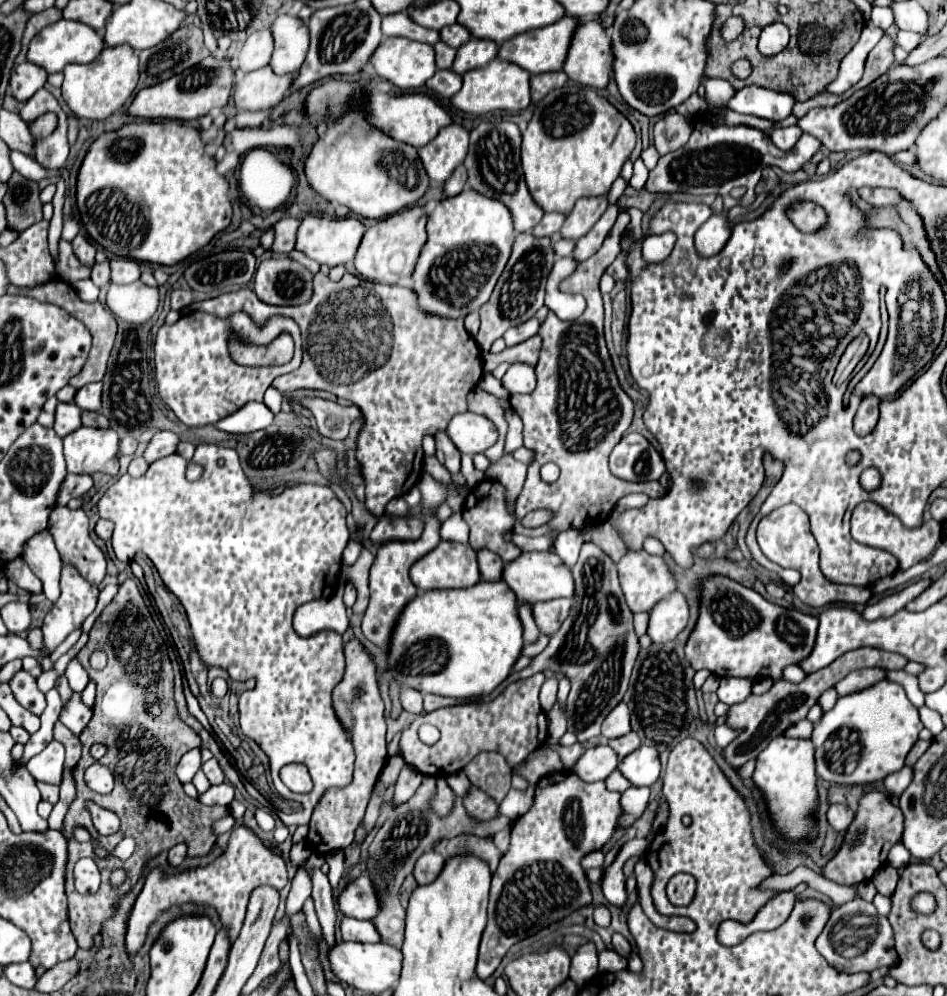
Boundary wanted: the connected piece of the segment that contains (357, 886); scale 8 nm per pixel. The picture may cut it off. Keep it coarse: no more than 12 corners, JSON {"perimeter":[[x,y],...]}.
{"perimeter":[[366,875],[342,889],[338,909],[346,917],[372,919],[378,899]]}

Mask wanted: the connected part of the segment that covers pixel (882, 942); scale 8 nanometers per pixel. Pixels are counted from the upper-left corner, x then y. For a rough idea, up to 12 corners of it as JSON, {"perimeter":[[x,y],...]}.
{"perimeter":[[860,897],[832,911],[816,949],[834,969],[898,963],[892,925]]}

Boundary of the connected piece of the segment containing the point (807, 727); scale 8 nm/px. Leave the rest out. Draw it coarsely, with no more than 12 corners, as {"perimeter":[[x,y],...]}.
{"perimeter":[[800,721],[786,729],[786,737],[808,739],[812,723]]}

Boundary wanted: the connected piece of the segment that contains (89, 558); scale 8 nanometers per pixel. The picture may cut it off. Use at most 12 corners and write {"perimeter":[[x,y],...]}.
{"perimeter":[[56,507],[48,531],[62,559],[100,585],[106,557],[84,511]]}

